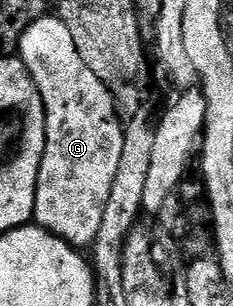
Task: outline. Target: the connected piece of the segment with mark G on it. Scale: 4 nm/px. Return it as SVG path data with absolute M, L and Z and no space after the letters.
M45 17L34 21L34 25L30 25L30 29L26 29L20 39L18 58L32 74L40 96L44 98L44 110L48 112L48 140L42 165L38 169L34 201L35 226L46 228L77 249L87 248L98 237L98 228L102 226L102 212L106 210L106 201L110 201L110 187L114 185L118 165L122 162L126 127L120 121L116 99L112 90L98 77L98 73L94 73L94 69L90 69L90 65L82 61L74 45L74 37L70 37L70 29L66 29L63 19L59 17Z

